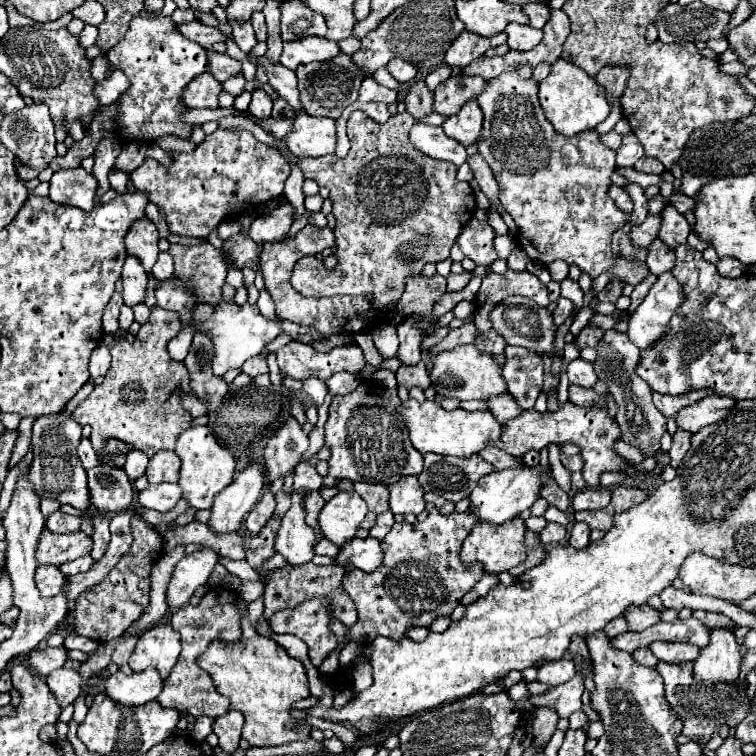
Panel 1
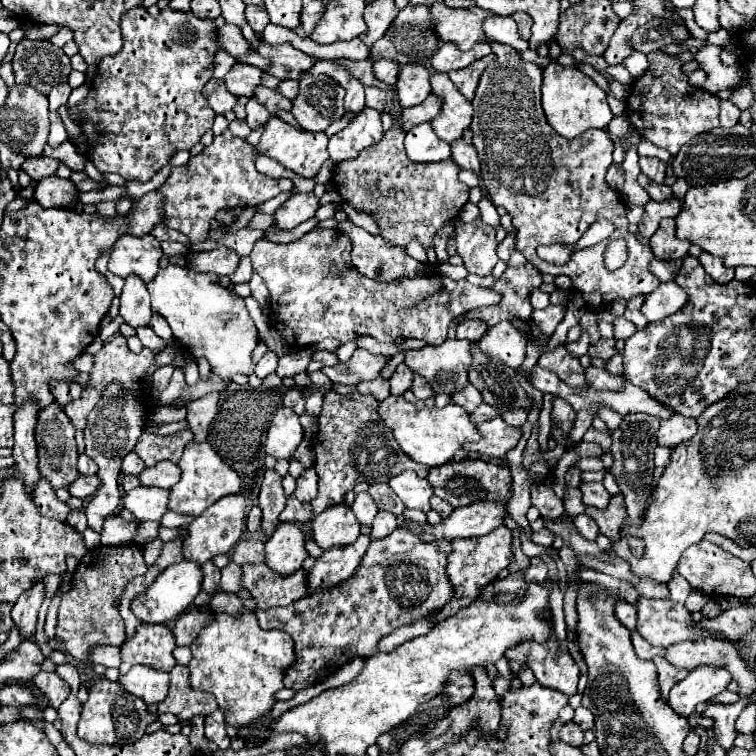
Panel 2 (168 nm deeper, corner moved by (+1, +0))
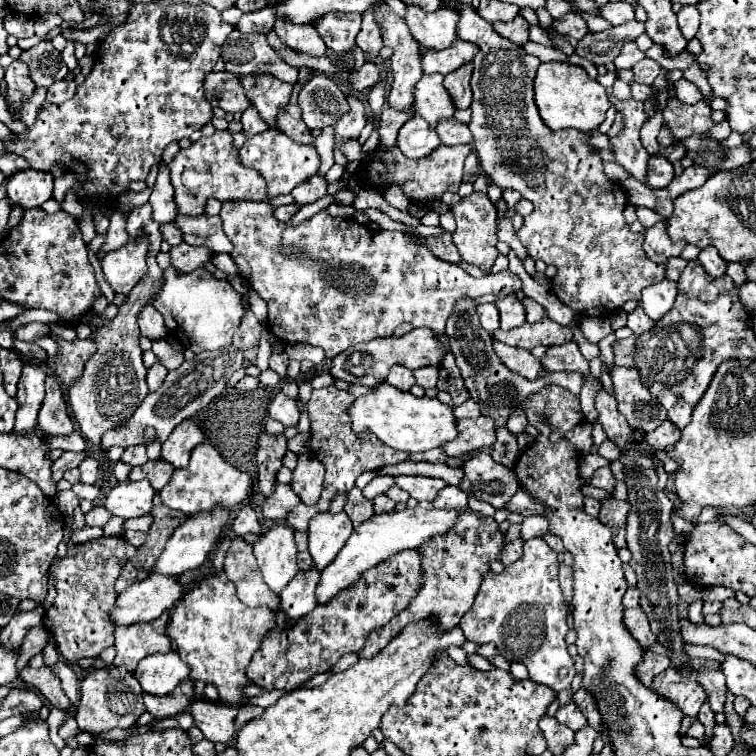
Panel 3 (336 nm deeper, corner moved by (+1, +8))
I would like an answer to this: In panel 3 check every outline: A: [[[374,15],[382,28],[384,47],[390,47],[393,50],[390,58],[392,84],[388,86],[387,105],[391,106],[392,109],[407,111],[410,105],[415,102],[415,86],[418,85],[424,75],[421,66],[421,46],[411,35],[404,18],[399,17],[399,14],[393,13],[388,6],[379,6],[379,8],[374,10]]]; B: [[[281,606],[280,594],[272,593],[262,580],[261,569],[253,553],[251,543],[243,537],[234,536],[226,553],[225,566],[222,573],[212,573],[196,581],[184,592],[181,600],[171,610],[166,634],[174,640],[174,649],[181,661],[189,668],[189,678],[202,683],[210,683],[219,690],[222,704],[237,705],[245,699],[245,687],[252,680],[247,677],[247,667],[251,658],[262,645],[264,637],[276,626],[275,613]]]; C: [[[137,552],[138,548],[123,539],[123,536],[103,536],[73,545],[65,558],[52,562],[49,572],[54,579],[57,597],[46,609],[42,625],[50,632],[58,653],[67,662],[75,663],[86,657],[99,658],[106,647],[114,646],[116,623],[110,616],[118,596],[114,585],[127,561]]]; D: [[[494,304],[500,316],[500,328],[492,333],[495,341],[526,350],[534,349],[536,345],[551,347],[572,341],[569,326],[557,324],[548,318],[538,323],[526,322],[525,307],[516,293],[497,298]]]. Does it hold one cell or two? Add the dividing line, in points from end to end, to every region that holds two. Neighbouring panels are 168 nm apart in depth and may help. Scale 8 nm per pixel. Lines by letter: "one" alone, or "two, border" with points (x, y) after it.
A: one
B: two, border (223, 571), (234, 584), (237, 596), (245, 604), (251, 607), (271, 608), (275, 612)
C: one
D: two, border (526, 322), (506, 330), (502, 327), (500, 328)

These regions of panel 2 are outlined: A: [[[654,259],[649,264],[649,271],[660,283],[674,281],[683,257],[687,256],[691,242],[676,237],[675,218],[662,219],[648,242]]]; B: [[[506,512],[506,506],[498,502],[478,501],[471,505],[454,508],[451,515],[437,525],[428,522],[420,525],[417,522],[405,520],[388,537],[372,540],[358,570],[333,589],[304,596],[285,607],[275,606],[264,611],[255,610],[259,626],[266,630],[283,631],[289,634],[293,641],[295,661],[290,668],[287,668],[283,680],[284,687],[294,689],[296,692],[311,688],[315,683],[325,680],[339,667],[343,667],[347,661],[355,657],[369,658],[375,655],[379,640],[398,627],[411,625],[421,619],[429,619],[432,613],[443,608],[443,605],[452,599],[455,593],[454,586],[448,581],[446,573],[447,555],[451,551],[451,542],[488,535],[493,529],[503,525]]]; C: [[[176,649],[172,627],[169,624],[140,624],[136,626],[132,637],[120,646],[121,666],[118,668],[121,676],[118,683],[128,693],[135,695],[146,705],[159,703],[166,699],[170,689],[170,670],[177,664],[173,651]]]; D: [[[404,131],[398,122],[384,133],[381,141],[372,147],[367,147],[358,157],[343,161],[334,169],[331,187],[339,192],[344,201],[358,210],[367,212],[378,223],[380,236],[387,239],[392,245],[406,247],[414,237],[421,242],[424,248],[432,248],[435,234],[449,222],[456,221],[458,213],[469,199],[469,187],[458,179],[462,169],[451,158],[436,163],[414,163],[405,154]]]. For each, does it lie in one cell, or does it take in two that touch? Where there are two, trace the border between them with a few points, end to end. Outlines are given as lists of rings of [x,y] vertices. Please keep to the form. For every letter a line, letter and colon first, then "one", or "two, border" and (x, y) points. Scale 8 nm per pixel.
A: two, border (654, 258), (659, 260), (681, 260)
B: two, border (423, 524), (416, 532), (421, 540), (443, 539), (450, 542)
C: two, border (168, 672), (147, 665), (134, 665), (121, 675)
D: one

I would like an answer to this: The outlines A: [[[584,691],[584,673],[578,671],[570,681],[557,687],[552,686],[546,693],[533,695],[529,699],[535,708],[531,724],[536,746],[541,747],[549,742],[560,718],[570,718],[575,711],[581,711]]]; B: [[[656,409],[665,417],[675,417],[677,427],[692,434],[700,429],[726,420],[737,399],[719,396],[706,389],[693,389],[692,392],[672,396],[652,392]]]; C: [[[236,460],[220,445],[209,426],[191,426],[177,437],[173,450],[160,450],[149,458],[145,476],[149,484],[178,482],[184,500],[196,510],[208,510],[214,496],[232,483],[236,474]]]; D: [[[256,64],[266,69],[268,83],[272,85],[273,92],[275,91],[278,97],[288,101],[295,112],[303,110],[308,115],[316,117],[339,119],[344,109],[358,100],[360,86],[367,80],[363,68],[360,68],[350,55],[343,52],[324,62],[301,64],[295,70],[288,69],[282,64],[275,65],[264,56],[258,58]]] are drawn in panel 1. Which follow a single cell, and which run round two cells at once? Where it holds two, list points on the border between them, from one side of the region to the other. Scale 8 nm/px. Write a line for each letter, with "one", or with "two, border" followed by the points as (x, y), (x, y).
A: two, border (535, 708), (542, 705), (549, 706), (561, 717)
B: two, border (710, 392), (697, 401), (685, 406), (675, 417)
C: two, border (173, 450), (180, 459), (177, 481)
D: two, border (295, 70), (299, 101), (303, 109)

